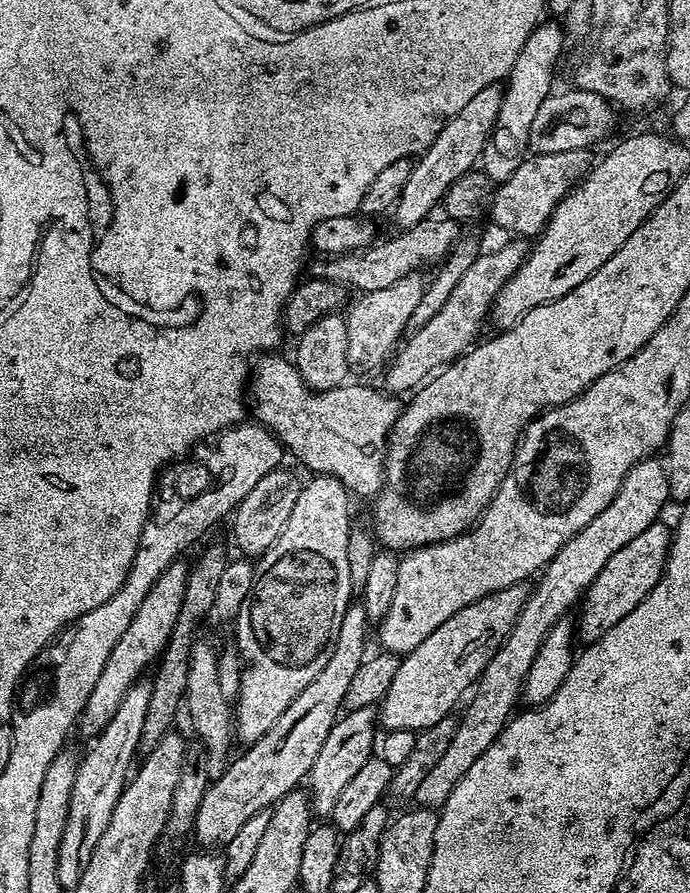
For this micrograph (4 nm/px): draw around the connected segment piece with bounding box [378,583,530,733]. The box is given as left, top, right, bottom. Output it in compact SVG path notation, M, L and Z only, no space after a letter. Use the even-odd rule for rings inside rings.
M523 583L486 594L478 598L478 602L470 602L470 606L462 606L462 610L446 618L446 622L442 622L430 638L418 642L418 646L401 659L398 674L394 674L390 690L386 690L384 699L378 705L379 723L388 730L397 728L417 733L421 728L449 719L453 715L452 707L465 699L486 662L494 658L510 634L529 591L529 585Z

